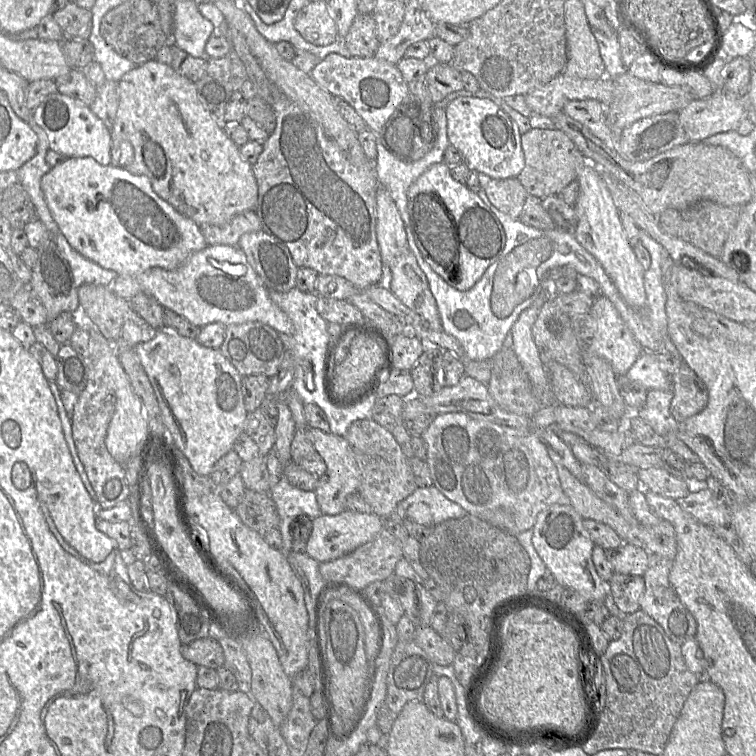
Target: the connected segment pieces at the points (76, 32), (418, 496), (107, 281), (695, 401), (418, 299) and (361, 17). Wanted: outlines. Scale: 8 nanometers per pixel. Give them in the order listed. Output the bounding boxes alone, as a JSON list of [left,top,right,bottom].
[[51,1,92,40],[386,485,468,524],[53,232,118,287],[670,362,707,426],[378,248,443,330],[346,13,380,57]]

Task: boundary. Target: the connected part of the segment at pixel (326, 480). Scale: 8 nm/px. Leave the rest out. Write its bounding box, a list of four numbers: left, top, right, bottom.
[309,428,360,515]

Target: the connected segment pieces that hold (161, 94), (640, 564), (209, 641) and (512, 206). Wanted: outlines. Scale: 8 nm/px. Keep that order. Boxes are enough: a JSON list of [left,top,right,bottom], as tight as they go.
[[111,59,258,225],[605,543,651,577],[181,636,224,669],[484,178,528,219]]

